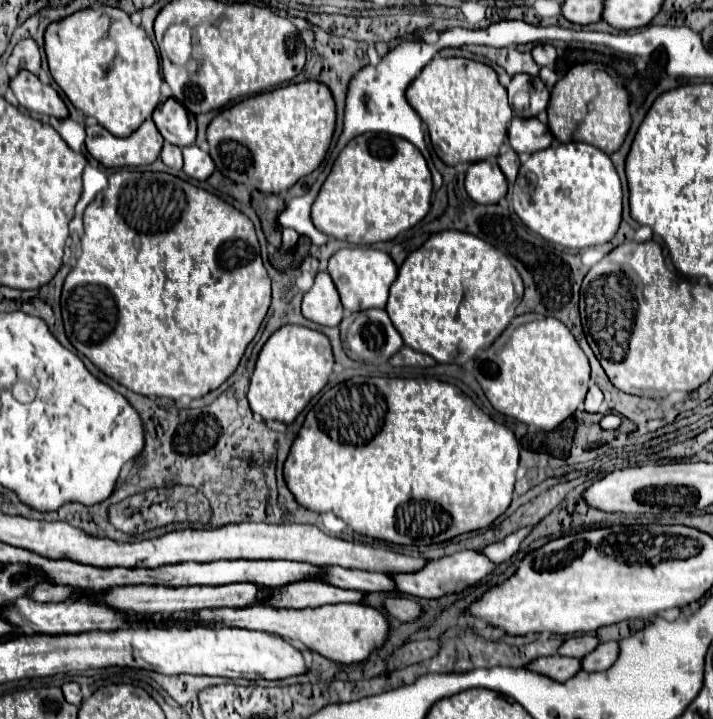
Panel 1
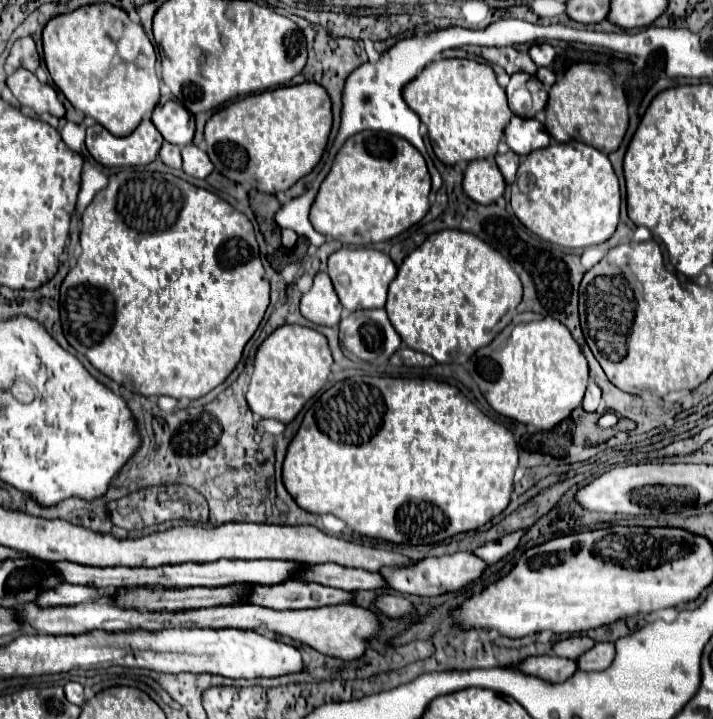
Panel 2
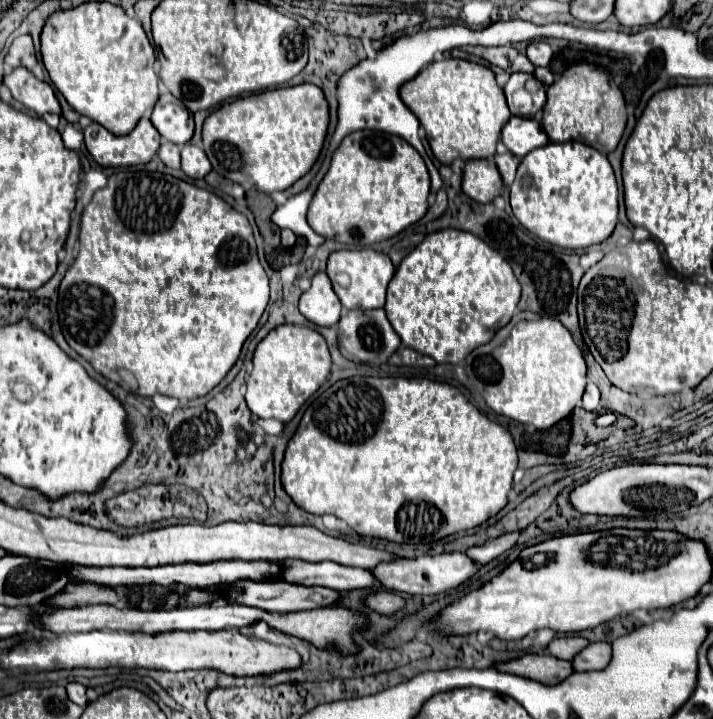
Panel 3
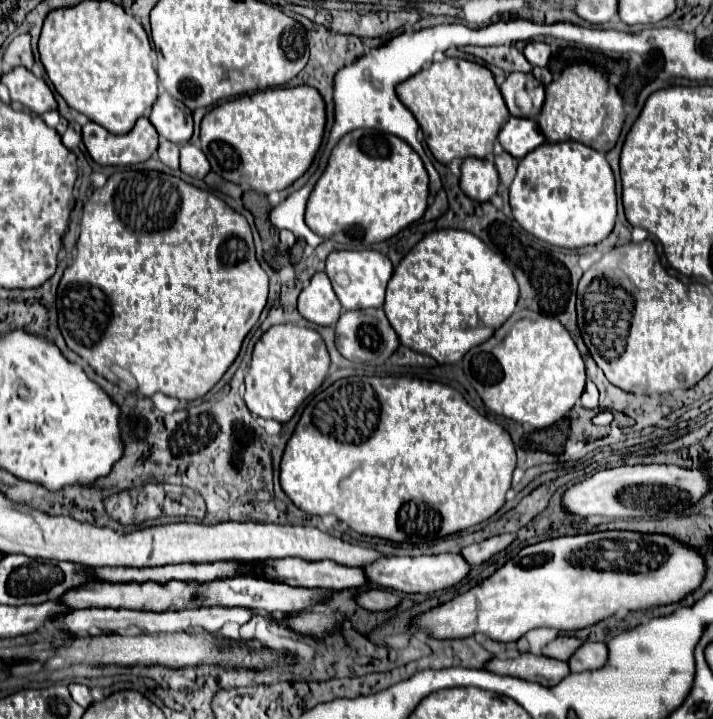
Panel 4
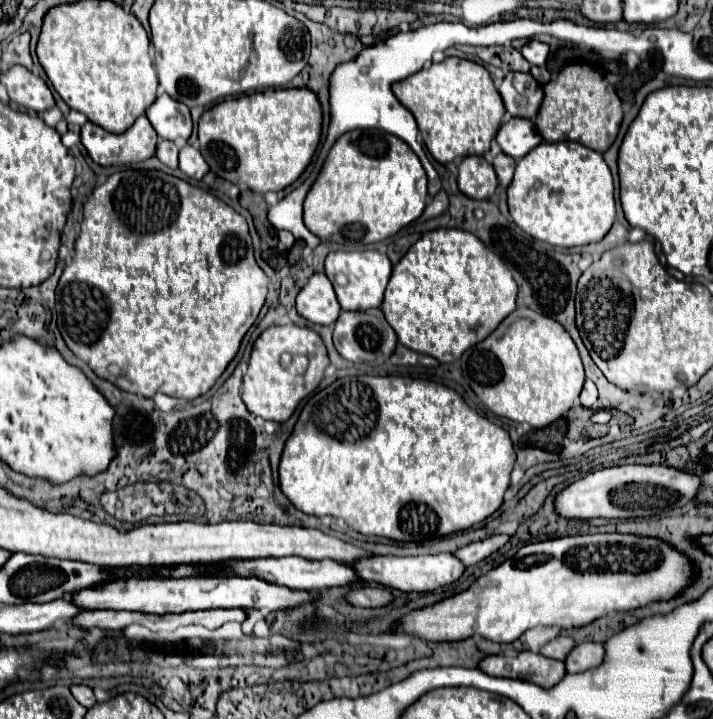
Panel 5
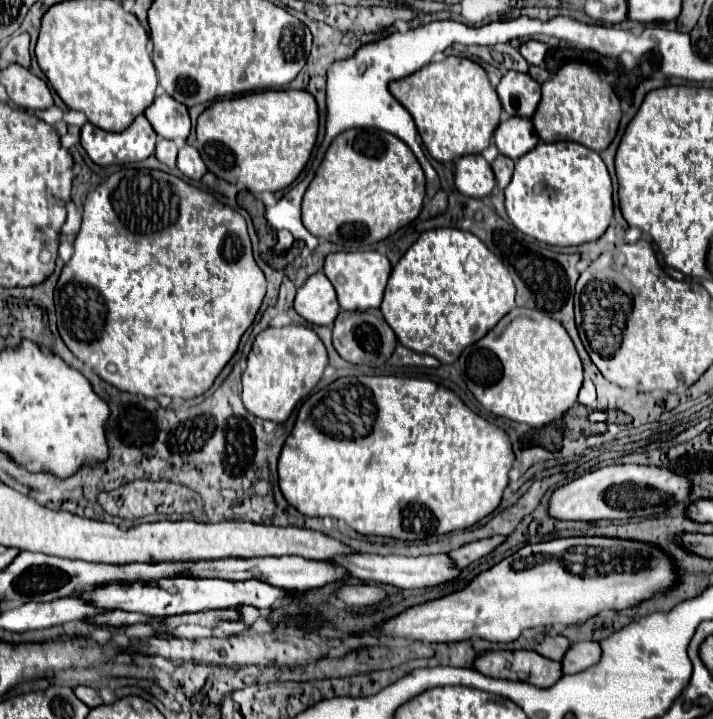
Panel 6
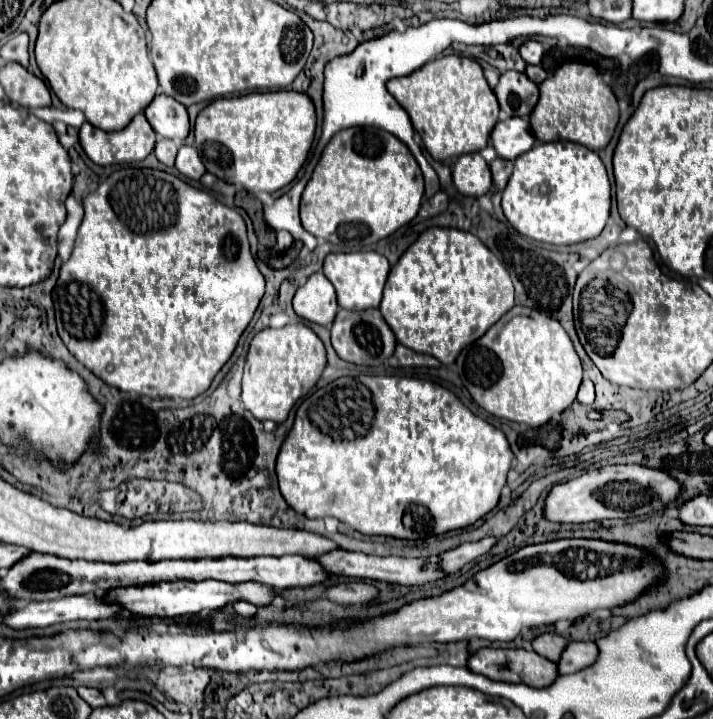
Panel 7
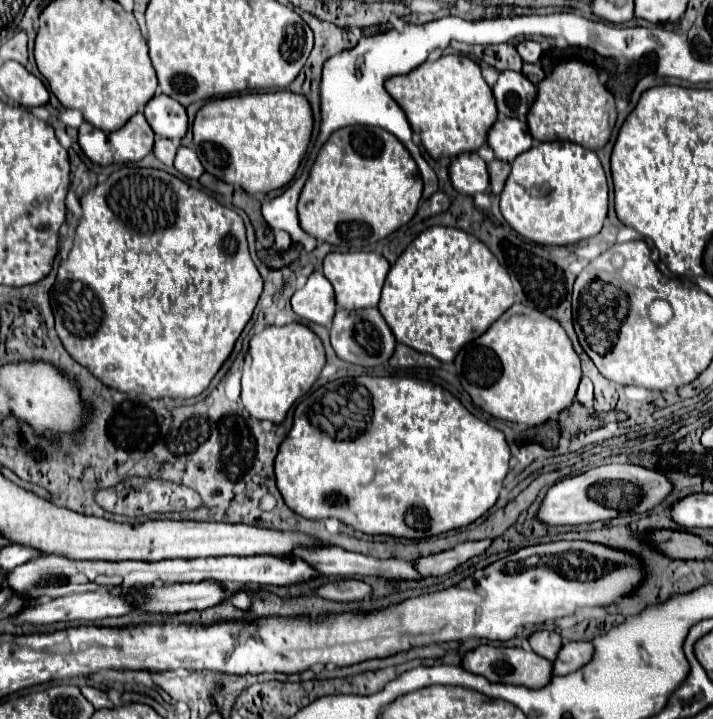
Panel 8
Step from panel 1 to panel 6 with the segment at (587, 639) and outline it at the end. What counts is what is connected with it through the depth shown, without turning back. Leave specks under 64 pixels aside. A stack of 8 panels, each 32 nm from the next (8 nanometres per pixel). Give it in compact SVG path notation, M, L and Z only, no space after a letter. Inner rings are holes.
M546 636L542 642L536 644L536 652L550 660L562 660L568 646L570 646L570 640L564 636Z

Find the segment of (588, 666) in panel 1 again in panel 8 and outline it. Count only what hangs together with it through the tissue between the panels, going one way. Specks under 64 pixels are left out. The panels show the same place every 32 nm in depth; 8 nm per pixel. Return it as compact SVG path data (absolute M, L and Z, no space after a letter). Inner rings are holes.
M564 642L556 660L552 662L552 676L566 676L582 668L592 658L590 642Z

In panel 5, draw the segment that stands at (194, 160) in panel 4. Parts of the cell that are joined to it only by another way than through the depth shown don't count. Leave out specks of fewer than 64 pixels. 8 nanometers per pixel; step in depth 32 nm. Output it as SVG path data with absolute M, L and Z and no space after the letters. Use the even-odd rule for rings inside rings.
M186 144L182 150L180 150L180 170L188 176L188 178L194 178L194 180L200 180L206 172L208 172L208 164L204 162L202 154L198 148Z

